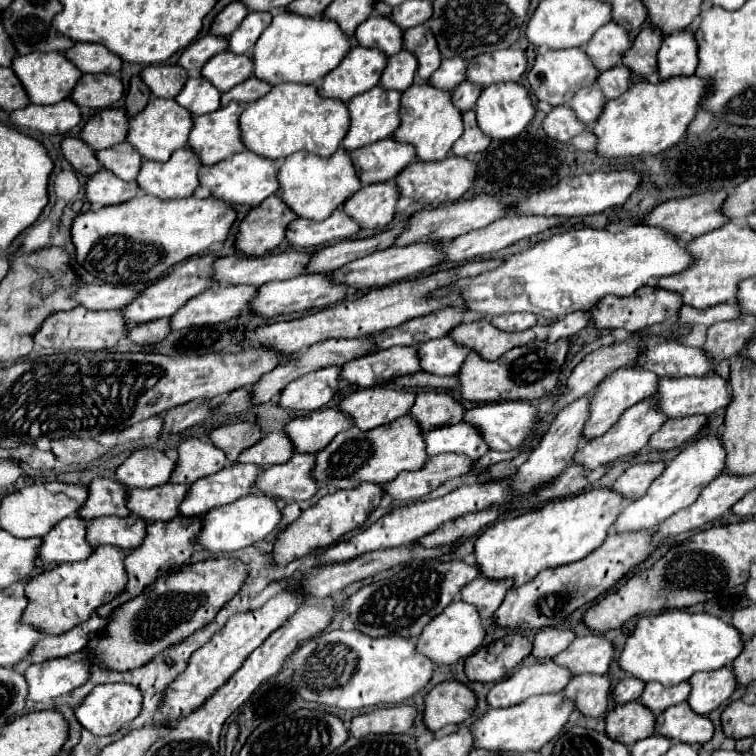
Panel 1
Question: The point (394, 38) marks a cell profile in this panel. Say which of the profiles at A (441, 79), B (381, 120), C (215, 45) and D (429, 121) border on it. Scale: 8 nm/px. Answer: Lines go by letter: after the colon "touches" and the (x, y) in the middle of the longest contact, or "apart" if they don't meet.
A: apart
B: apart
C: apart
D: apart

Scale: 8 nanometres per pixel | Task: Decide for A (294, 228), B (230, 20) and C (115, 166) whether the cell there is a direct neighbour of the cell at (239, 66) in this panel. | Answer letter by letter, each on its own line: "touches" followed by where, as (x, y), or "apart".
A: apart
B: apart
C: apart

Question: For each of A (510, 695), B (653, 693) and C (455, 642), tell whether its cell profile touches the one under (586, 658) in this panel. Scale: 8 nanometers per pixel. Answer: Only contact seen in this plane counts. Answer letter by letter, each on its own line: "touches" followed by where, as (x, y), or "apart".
A: touches (562, 666)
B: apart
C: apart

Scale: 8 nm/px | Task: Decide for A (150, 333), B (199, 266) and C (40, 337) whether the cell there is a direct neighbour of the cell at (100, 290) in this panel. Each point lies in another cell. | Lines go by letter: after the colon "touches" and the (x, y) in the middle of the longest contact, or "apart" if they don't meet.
A: apart
B: touches (130, 302)
C: touches (97, 310)

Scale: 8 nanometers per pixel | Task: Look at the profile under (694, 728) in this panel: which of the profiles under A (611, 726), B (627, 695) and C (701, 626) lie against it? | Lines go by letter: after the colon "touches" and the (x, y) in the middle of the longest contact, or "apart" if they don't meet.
A: touches (653, 723)
B: apart
C: apart

